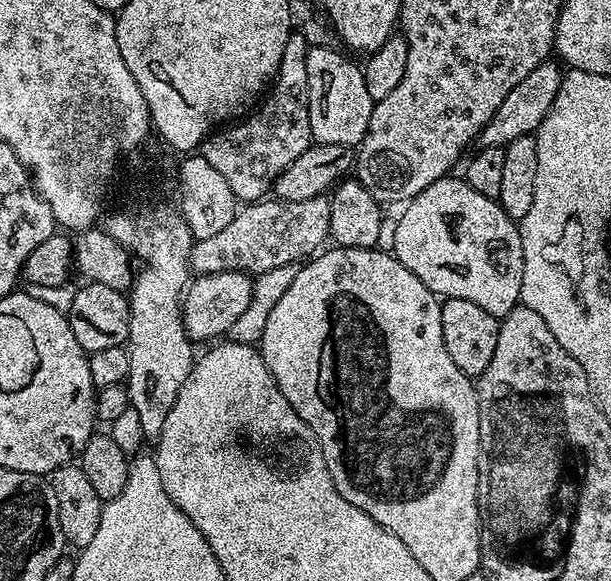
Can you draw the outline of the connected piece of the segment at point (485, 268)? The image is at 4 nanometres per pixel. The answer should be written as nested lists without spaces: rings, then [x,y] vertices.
[[[449,174],[438,182],[430,182],[415,198],[403,205],[404,213],[398,216],[398,230],[394,230],[394,255],[397,262],[406,266],[430,291],[440,298],[466,298],[502,318],[520,304],[522,290],[522,238],[517,221],[511,220],[502,210],[499,199],[478,194],[463,178]]]

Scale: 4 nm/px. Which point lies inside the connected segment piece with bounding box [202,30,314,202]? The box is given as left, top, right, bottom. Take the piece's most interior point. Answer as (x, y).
(251, 156)

